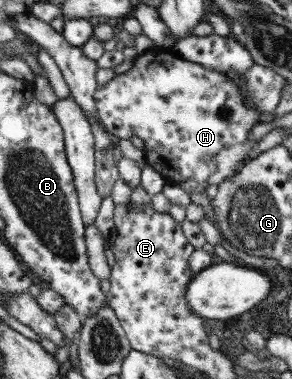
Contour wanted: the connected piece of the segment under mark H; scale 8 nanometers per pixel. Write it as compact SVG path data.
M153 46L143 54L136 56L133 66L127 71L121 74L115 74L114 77L104 84L102 88L97 90L96 93L98 114L100 115L100 122L104 123L106 130L114 136L116 140L119 139L132 139L132 137L139 137L144 141L144 156L148 164L165 179L167 183L180 184L180 186L186 189L186 192L197 192L205 195L206 189L210 185L220 185L222 180L226 178L234 177L234 174L238 174L242 167L246 165L246 162L250 161L248 157L249 153L257 152L257 141L252 144L248 142L248 131L260 122L260 112L254 108L250 108L245 103L245 92L241 89L239 81L232 75L228 75L222 71L214 71L199 63L192 63L192 61L182 57L173 50L163 49L162 47Z

